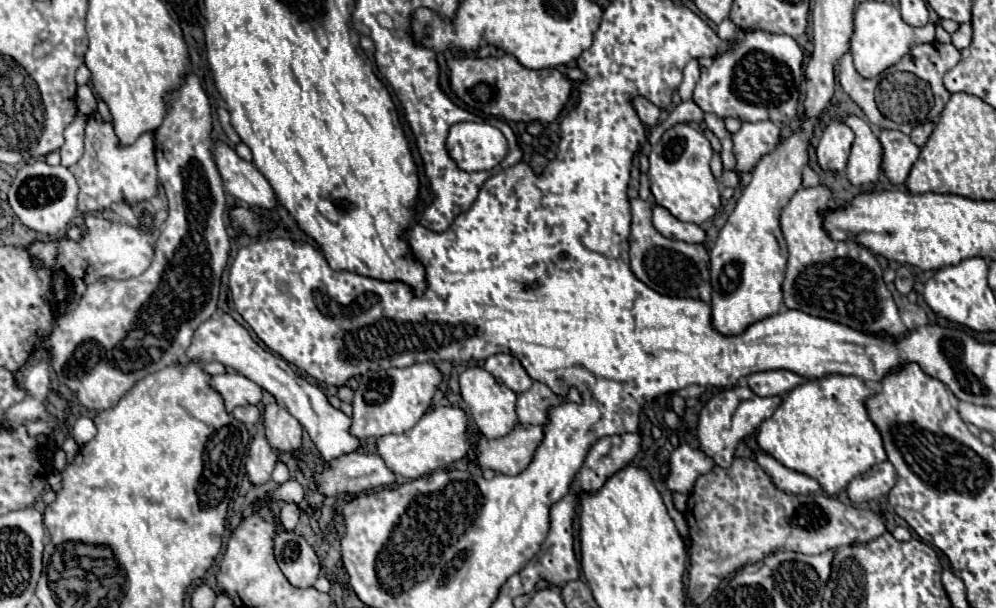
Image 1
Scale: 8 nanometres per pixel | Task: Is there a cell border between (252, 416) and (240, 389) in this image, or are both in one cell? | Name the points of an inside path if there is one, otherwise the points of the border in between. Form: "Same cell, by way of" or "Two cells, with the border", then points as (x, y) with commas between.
Two cells, with the border (231, 413), (236, 407), (239, 406), (258, 405)

